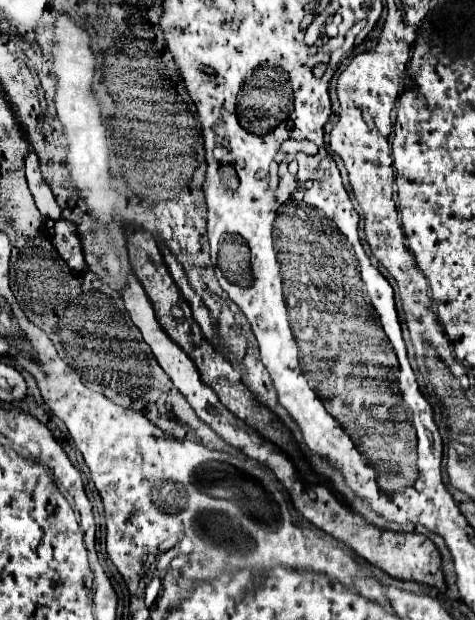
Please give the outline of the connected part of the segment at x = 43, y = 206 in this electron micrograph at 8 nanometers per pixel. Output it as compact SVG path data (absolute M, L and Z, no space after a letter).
M30 153L26 157L26 179L28 179L28 187L30 187L32 195L34 195L38 211L44 217L50 217L54 221L60 219L60 207L58 207L48 183L44 181L44 177L40 173L40 163L38 163L36 153Z

